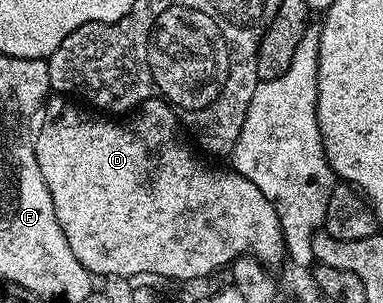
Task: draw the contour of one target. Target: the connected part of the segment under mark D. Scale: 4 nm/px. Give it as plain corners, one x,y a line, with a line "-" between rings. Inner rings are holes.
54,96
45,103
41,118
43,126
39,128
38,135
35,133
32,138
36,164
40,164
40,176
44,176
48,192
52,192
52,208
56,208
56,220
60,220
60,228
68,240
68,248
72,248
76,260
80,260
80,264
84,264
84,268
90,271
91,275
119,274
122,278
133,279
134,274
159,274
162,278
179,278
180,281
189,283
195,278
208,276
214,270
229,267
234,259
243,256
255,258
267,268
283,265
286,245
282,239
276,208
260,192
260,188
252,184
252,180
244,180
244,176
240,176
232,168
213,170
210,166
201,166
197,156
182,143
181,136
174,131
180,126
179,115
163,99
155,96
144,100
125,120
115,120
113,117
99,116
91,112
85,105
75,104
69,97

